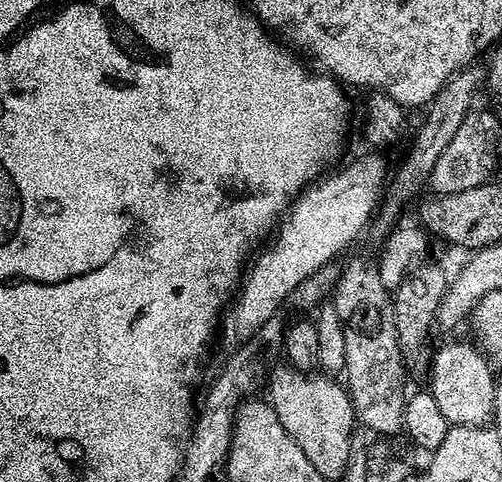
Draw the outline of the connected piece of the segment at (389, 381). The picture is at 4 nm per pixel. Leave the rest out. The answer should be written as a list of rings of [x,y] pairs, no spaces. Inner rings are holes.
[[[361,257],[355,258],[349,266],[344,266],[335,293],[338,298],[357,301],[357,306],[349,313],[349,321],[347,317],[344,322],[347,363],[343,374],[356,420],[376,435],[402,432],[407,400],[407,362],[401,351],[401,341],[397,338],[393,299],[390,290],[381,282],[380,268],[374,262],[372,265]]]

